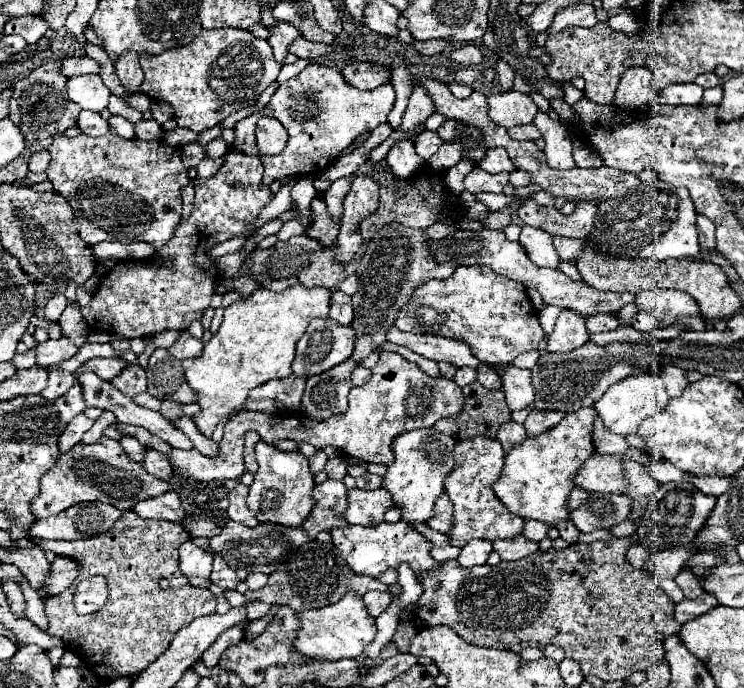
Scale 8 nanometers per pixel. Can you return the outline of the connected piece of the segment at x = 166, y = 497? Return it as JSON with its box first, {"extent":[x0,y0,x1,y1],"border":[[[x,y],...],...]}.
{"extent":[132,490,186,522],"border":[[[168,490],[158,498],[142,500],[132,510],[140,518],[156,518],[156,520],[168,520],[168,522],[182,522],[182,518],[186,516],[176,490]]]}

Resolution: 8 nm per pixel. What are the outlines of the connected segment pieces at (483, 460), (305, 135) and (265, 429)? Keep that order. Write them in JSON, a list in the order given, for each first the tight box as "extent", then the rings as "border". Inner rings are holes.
[{"extent":[444,436,524,546],"border":[[[474,436],[468,440],[462,440],[456,444],[454,450],[456,466],[452,474],[444,480],[446,494],[450,496],[454,504],[454,526],[450,530],[450,540],[454,546],[466,546],[472,538],[480,540],[510,540],[518,534],[522,534],[524,520],[512,512],[496,498],[492,486],[502,474],[504,466],[504,452],[498,440],[490,440],[484,436]]]},{"extent":[232,62,396,184],"border":[[[312,62],[298,76],[278,86],[266,108],[256,114],[250,114],[234,126],[236,140],[232,142],[232,146],[244,154],[258,156],[260,152],[254,136],[256,122],[262,116],[272,116],[282,122],[290,138],[288,146],[280,156],[260,156],[260,162],[264,166],[262,182],[272,184],[274,180],[284,180],[288,176],[318,176],[340,156],[344,148],[352,144],[358,134],[362,134],[364,130],[374,130],[378,124],[386,122],[394,98],[396,94],[390,82],[374,90],[358,90],[344,82],[340,70]]]},{"extent":[170,352,464,484],"border":[[[380,352],[380,360],[372,370],[370,382],[360,388],[350,390],[350,406],[344,414],[334,414],[328,420],[312,420],[302,412],[282,412],[282,414],[266,414],[266,412],[238,412],[224,428],[224,438],[220,442],[218,456],[202,456],[198,450],[170,450],[170,464],[174,472],[186,480],[194,480],[200,484],[216,484],[230,478],[240,478],[244,472],[244,434],[248,430],[256,430],[266,444],[274,444],[278,440],[294,440],[308,442],[316,448],[334,446],[342,450],[348,458],[358,458],[364,462],[386,464],[394,460],[392,444],[398,434],[432,428],[442,418],[452,418],[464,408],[462,390],[446,378],[432,378],[416,364],[404,360],[396,352]]]}]

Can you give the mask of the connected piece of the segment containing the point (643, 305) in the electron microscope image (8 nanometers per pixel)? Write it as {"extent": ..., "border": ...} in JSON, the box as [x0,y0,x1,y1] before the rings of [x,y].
{"extent":[636,288,700,316],"border":[[[652,288],[636,294],[636,306],[656,316],[700,316],[698,304],[686,292],[674,288]]]}

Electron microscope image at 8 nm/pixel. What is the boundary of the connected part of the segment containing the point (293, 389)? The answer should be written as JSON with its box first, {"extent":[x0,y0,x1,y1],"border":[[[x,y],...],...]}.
{"extent":[250,376,306,410],"border":[[[286,376],[286,378],[280,378],[280,380],[270,380],[254,390],[250,390],[250,400],[264,400],[264,398],[270,398],[270,400],[278,400],[282,402],[286,408],[294,410],[298,408],[300,404],[300,398],[302,398],[302,392],[304,392],[304,382],[306,378],[300,378],[300,376]]]}

